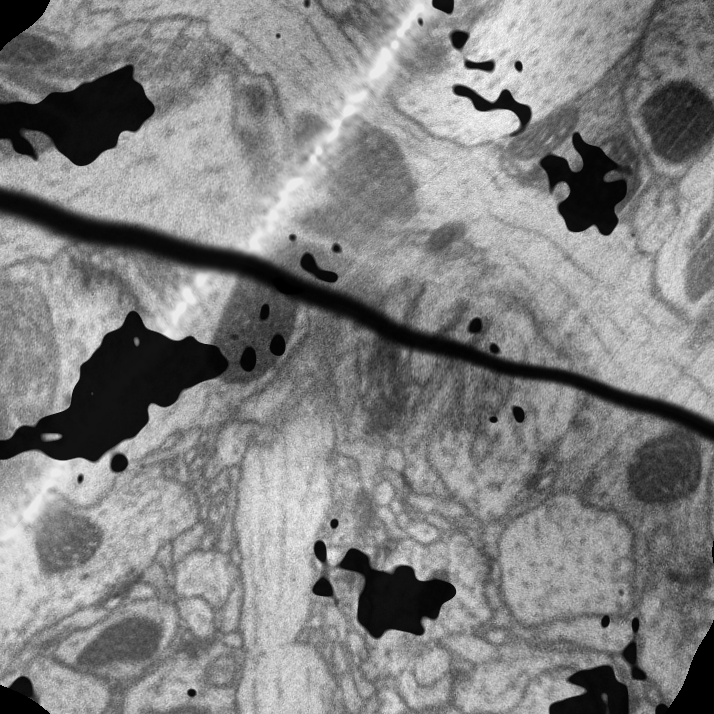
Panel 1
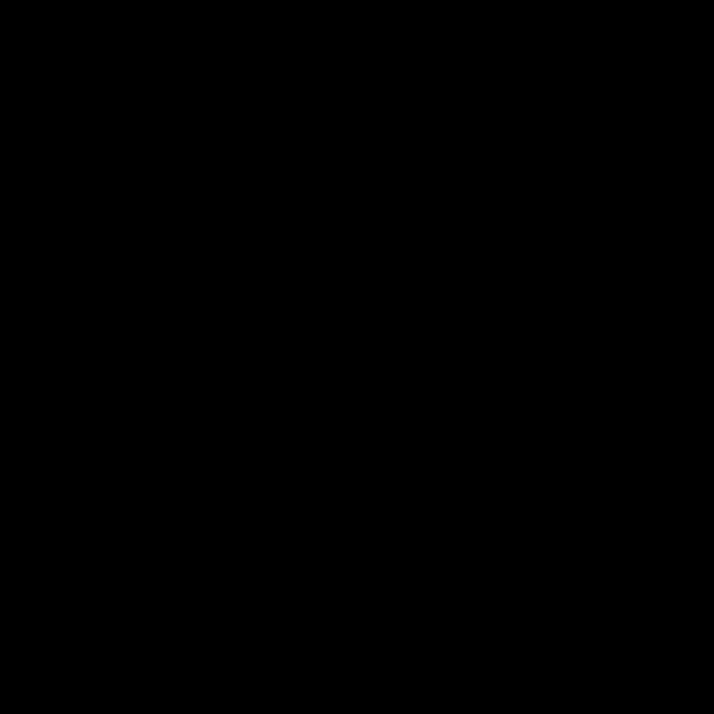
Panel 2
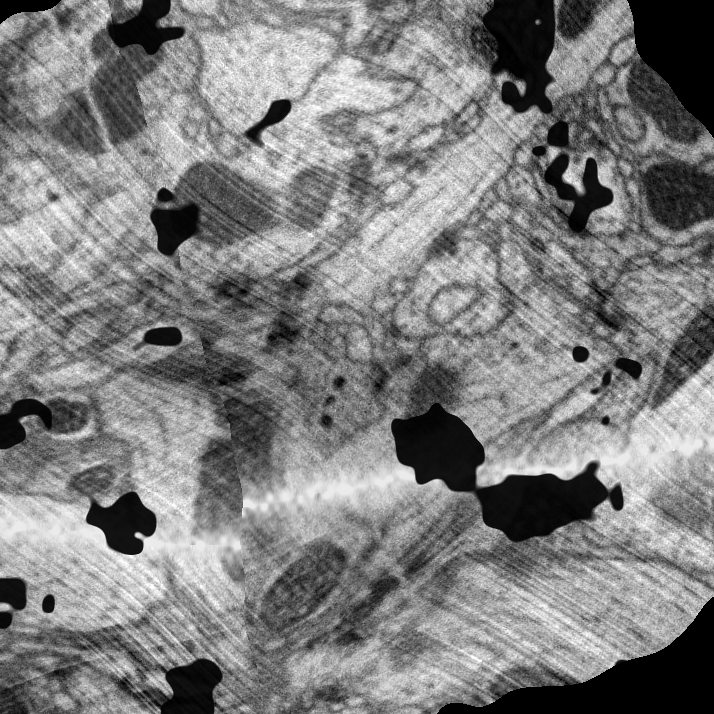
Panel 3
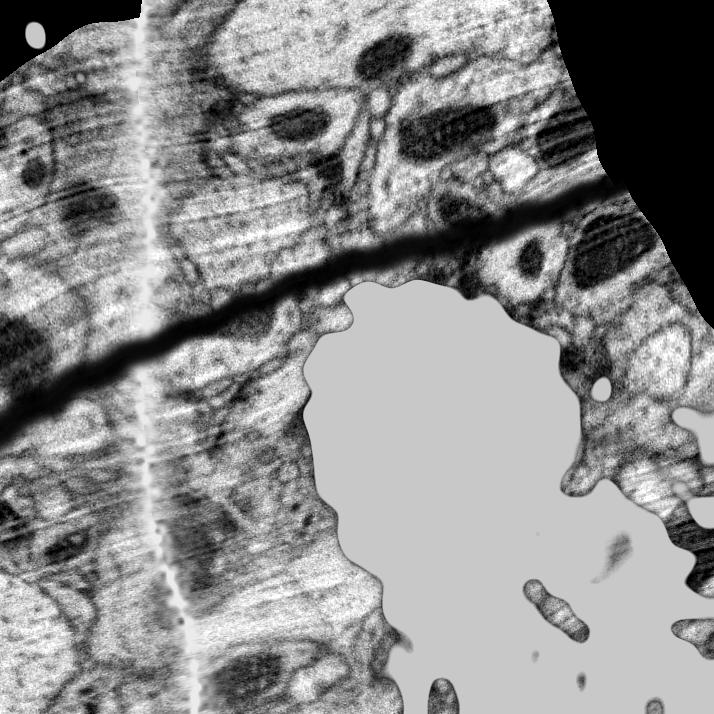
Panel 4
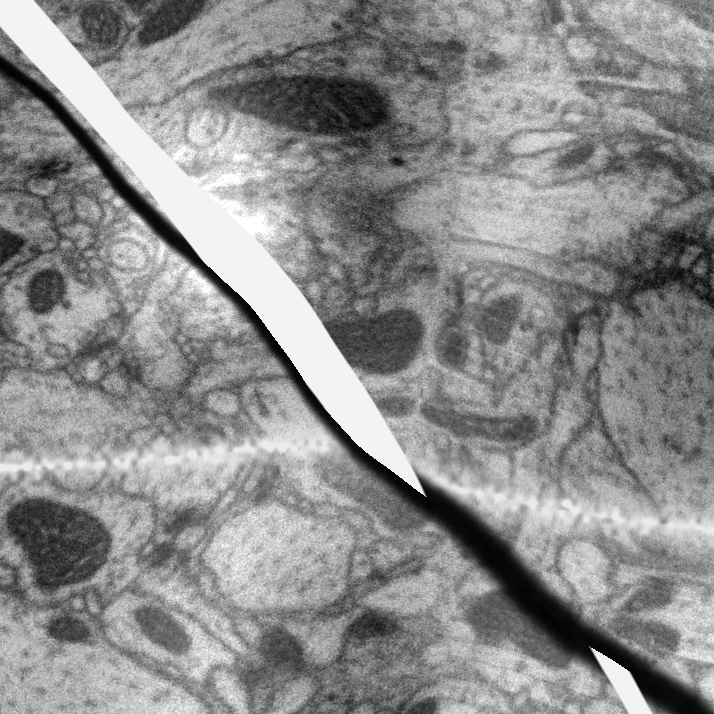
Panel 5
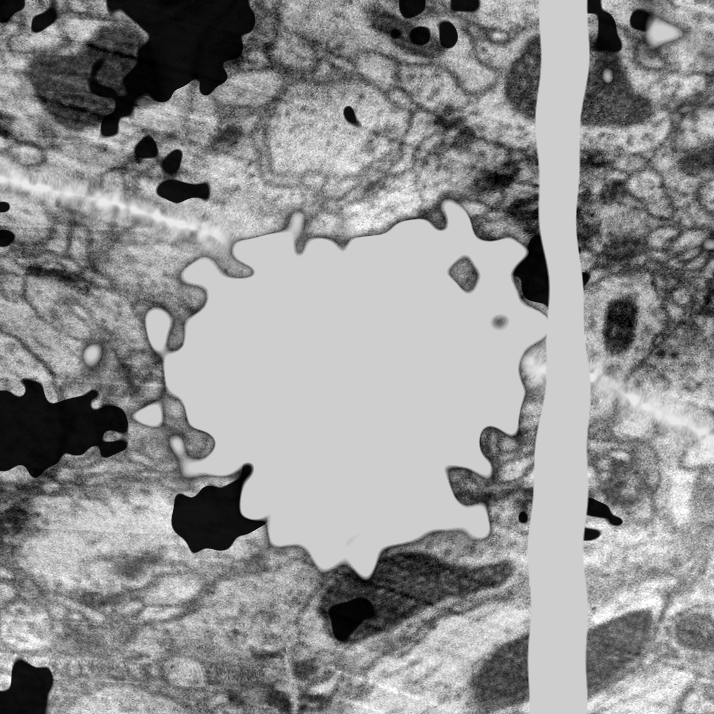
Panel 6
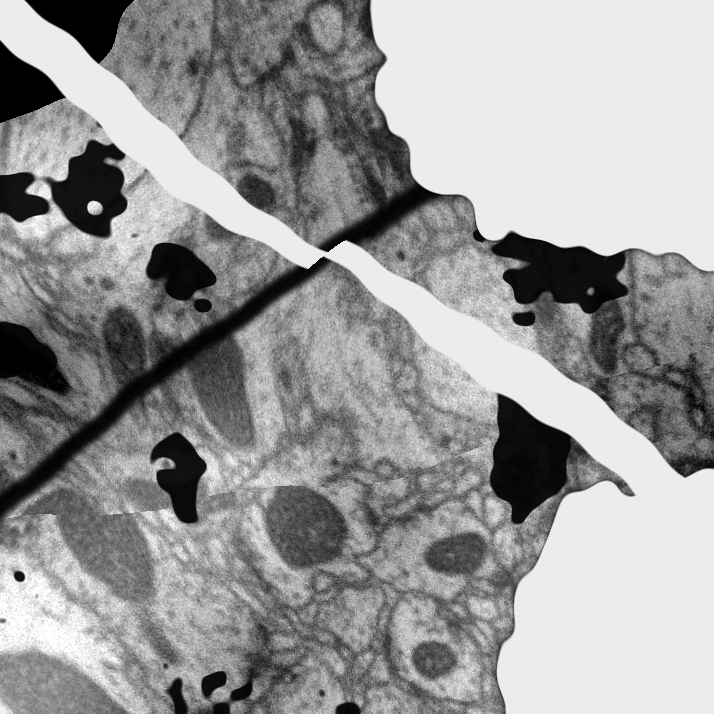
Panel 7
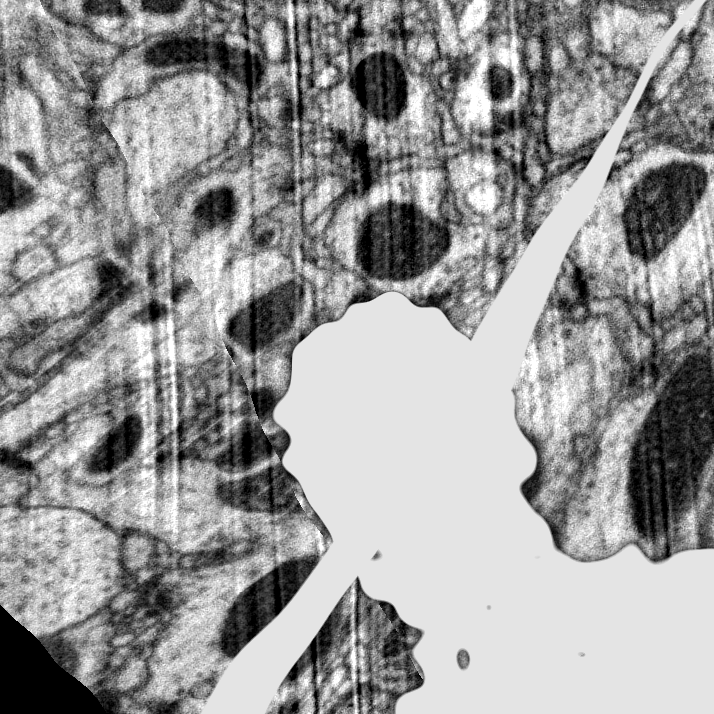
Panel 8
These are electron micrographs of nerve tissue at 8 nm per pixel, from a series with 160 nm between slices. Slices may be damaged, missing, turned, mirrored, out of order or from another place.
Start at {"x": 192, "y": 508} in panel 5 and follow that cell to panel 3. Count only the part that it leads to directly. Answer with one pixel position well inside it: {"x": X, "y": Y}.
{"x": 451, "y": 77}

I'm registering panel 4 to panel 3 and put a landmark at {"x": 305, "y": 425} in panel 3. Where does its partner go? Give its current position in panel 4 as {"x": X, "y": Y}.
{"x": 261, "y": 539}

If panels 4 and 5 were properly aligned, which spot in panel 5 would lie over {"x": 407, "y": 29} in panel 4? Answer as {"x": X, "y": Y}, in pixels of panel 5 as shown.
{"x": 10, "y": 626}

